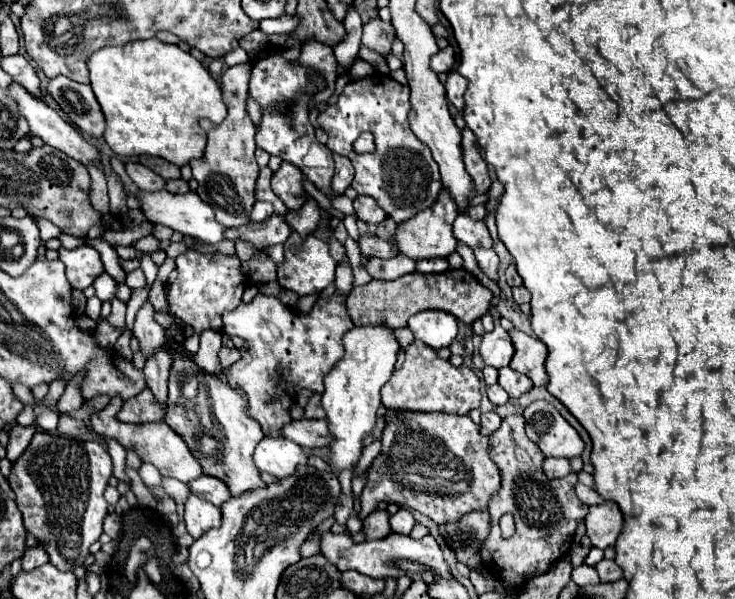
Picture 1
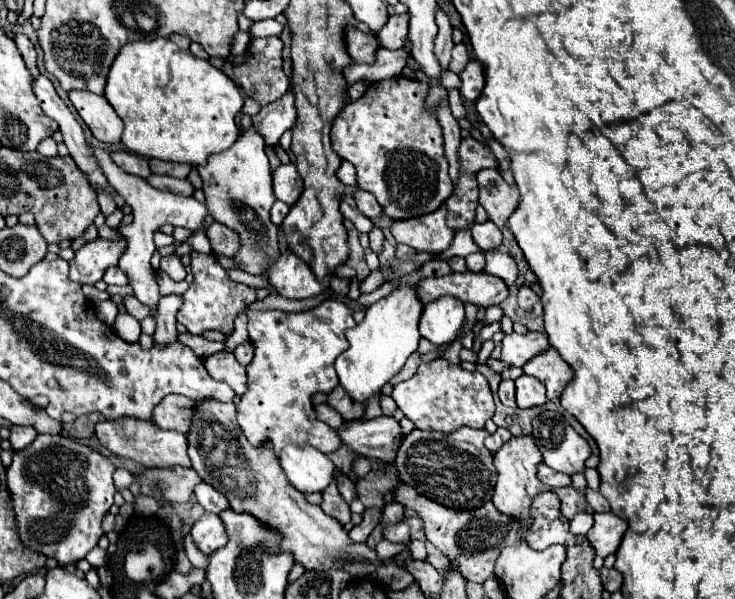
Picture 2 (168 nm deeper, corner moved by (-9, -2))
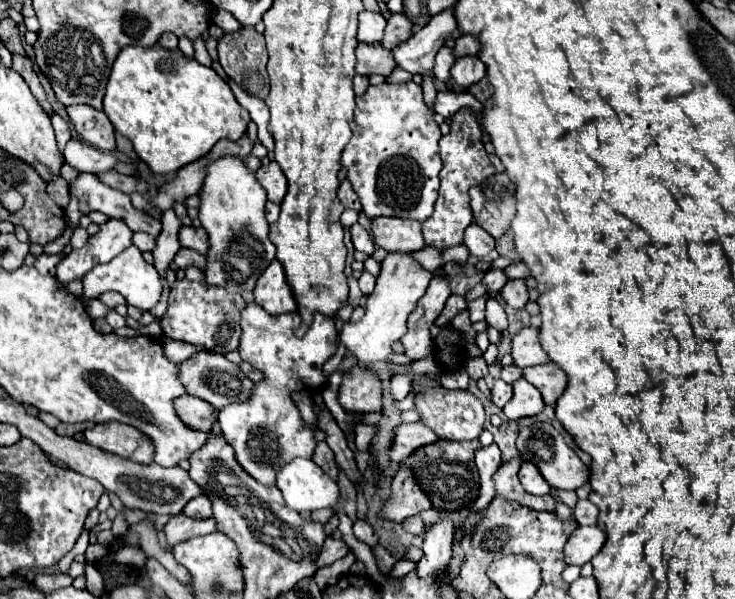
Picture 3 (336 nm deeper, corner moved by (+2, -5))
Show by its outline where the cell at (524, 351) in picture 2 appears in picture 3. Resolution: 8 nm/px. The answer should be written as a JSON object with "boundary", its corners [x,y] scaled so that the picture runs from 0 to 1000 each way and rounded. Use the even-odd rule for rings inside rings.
{"boundary":[[[718,544],[697,564],[697,598],[699,598],[699,608],[707,614],[748,604],[746,591],[743,588],[737,591],[737,578],[732,568],[732,548]]]}

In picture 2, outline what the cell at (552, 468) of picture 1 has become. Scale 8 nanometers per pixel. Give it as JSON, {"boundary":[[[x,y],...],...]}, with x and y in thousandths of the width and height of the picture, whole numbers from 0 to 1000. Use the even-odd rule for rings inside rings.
{"boundary":[[[741,773],[733,776],[733,800],[739,800],[739,806],[747,810],[750,816],[777,810],[777,793],[771,793],[771,790],[761,790],[761,786],[750,783],[750,780],[744,780]]]}

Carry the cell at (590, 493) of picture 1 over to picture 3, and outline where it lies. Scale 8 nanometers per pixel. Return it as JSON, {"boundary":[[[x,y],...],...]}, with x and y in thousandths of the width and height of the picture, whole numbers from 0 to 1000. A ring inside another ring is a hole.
{"boundary":[[[786,835],[784,848],[781,848],[781,865],[784,865],[784,871],[789,878],[811,875],[811,868],[814,868],[814,848],[803,835]]]}

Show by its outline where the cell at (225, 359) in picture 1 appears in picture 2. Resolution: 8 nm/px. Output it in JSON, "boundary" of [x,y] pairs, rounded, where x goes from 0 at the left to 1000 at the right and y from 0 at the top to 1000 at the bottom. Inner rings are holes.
{"boundary":[[[301,586],[279,599],[279,613],[293,636],[306,636],[322,659],[331,659],[336,646],[333,613],[320,599],[314,586]]]}

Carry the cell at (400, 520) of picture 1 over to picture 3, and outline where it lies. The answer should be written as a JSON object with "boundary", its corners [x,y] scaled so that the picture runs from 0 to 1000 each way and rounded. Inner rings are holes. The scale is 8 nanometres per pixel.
{"boundary":[[[484,868],[484,871],[482,871],[482,895],[484,895],[490,905],[501,908],[501,912],[512,912],[512,908],[514,908],[514,898],[512,898],[512,891],[509,891],[509,885],[506,885],[506,878],[503,878],[501,871]]]}

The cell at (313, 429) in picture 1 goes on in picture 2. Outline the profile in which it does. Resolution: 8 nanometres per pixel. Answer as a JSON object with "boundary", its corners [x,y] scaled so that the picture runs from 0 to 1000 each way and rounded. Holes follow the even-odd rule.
{"boundary":[[[524,693],[499,703],[467,703],[467,710],[459,716],[464,740],[472,743],[478,753],[499,766],[521,766],[524,773],[532,773],[537,766],[535,736],[543,723],[543,706],[535,696]]]}

